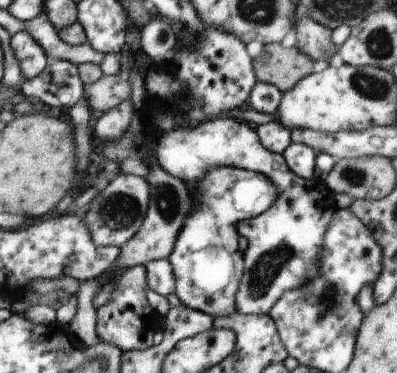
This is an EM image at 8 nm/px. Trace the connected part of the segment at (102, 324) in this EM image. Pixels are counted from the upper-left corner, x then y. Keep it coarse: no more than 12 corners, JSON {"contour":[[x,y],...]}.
{"contour":[[146,268],[120,274],[95,309],[98,342],[121,352],[151,346],[157,320]]}

